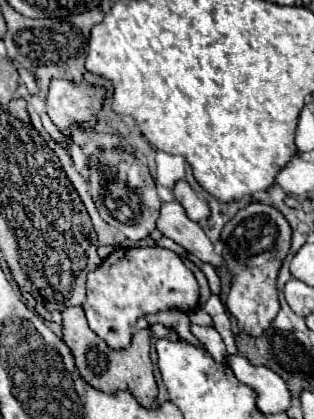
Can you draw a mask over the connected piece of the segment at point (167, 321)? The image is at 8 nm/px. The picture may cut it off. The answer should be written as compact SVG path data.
M169 309L169 311L155 313L155 315L147 315L145 319L147 319L149 323L159 323L159 325L163 325L163 327L169 327L169 329L177 331L177 335L179 335L181 339L185 339L187 343L193 343L195 347L199 347L199 339L191 335L191 331L189 331L189 325L191 325L191 323L189 323L189 317L187 317L183 311L173 311L173 309Z

